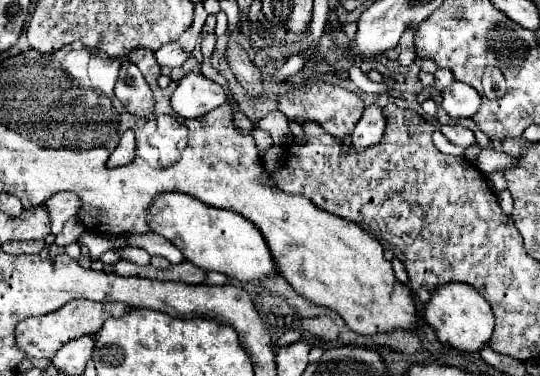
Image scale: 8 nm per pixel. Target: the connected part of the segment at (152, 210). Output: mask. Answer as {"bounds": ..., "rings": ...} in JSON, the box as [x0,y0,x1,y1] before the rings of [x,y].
{"bounds":[146,192,276,282],"rings":[[[164,192],[160,196],[154,196],[154,200],[150,202],[146,222],[154,234],[164,236],[184,254],[188,262],[200,266],[202,270],[222,272],[242,282],[276,274],[274,260],[266,250],[262,234],[258,232],[258,228],[254,228],[254,224],[250,224],[236,212],[208,206],[198,198],[182,192]]]}

